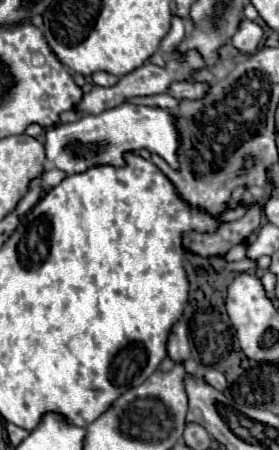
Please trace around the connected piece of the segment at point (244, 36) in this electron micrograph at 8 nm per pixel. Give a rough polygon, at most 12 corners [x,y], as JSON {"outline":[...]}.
{"outline":[[245,18],[231,44],[245,56],[259,48],[263,30]]}

